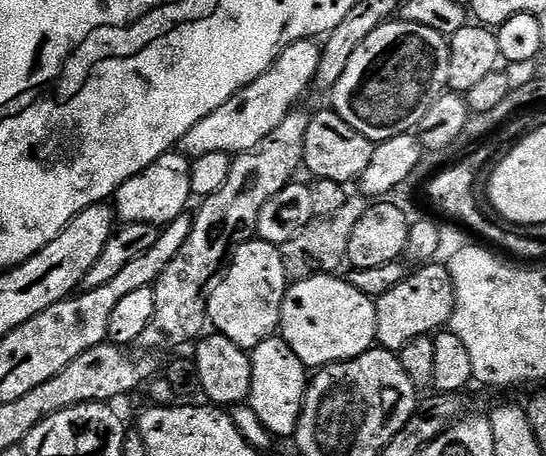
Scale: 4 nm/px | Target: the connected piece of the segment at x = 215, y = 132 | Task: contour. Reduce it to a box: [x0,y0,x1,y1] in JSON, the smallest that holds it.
[180,40,321,158]

